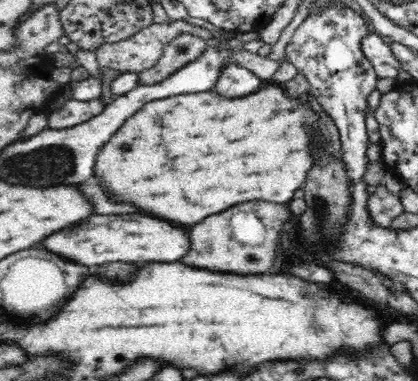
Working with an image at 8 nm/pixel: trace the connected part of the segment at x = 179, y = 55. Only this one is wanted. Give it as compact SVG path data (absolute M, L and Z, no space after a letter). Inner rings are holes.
M181 33L173 41L165 44L162 57L155 67L139 72L140 83L156 84L167 79L172 73L181 71L185 65L201 59L207 49L206 37Z

